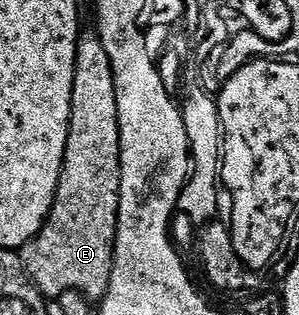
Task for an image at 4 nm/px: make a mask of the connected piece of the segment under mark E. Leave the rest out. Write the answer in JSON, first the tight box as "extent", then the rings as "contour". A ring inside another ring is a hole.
{"extent":[20,32,122,299],"contour":[[[83,32],[78,39],[76,71],[72,83],[72,111],[68,127],[68,147],[64,151],[64,163],[60,171],[60,183],[56,187],[54,202],[48,219],[38,236],[20,250],[22,264],[39,293],[56,299],[64,291],[76,291],[91,299],[106,296],[114,262],[114,244],[118,234],[118,208],[120,207],[120,183],[122,182],[122,152],[120,151],[120,123],[116,103],[116,79],[112,71],[112,59],[104,51],[104,43],[97,32]]]}

